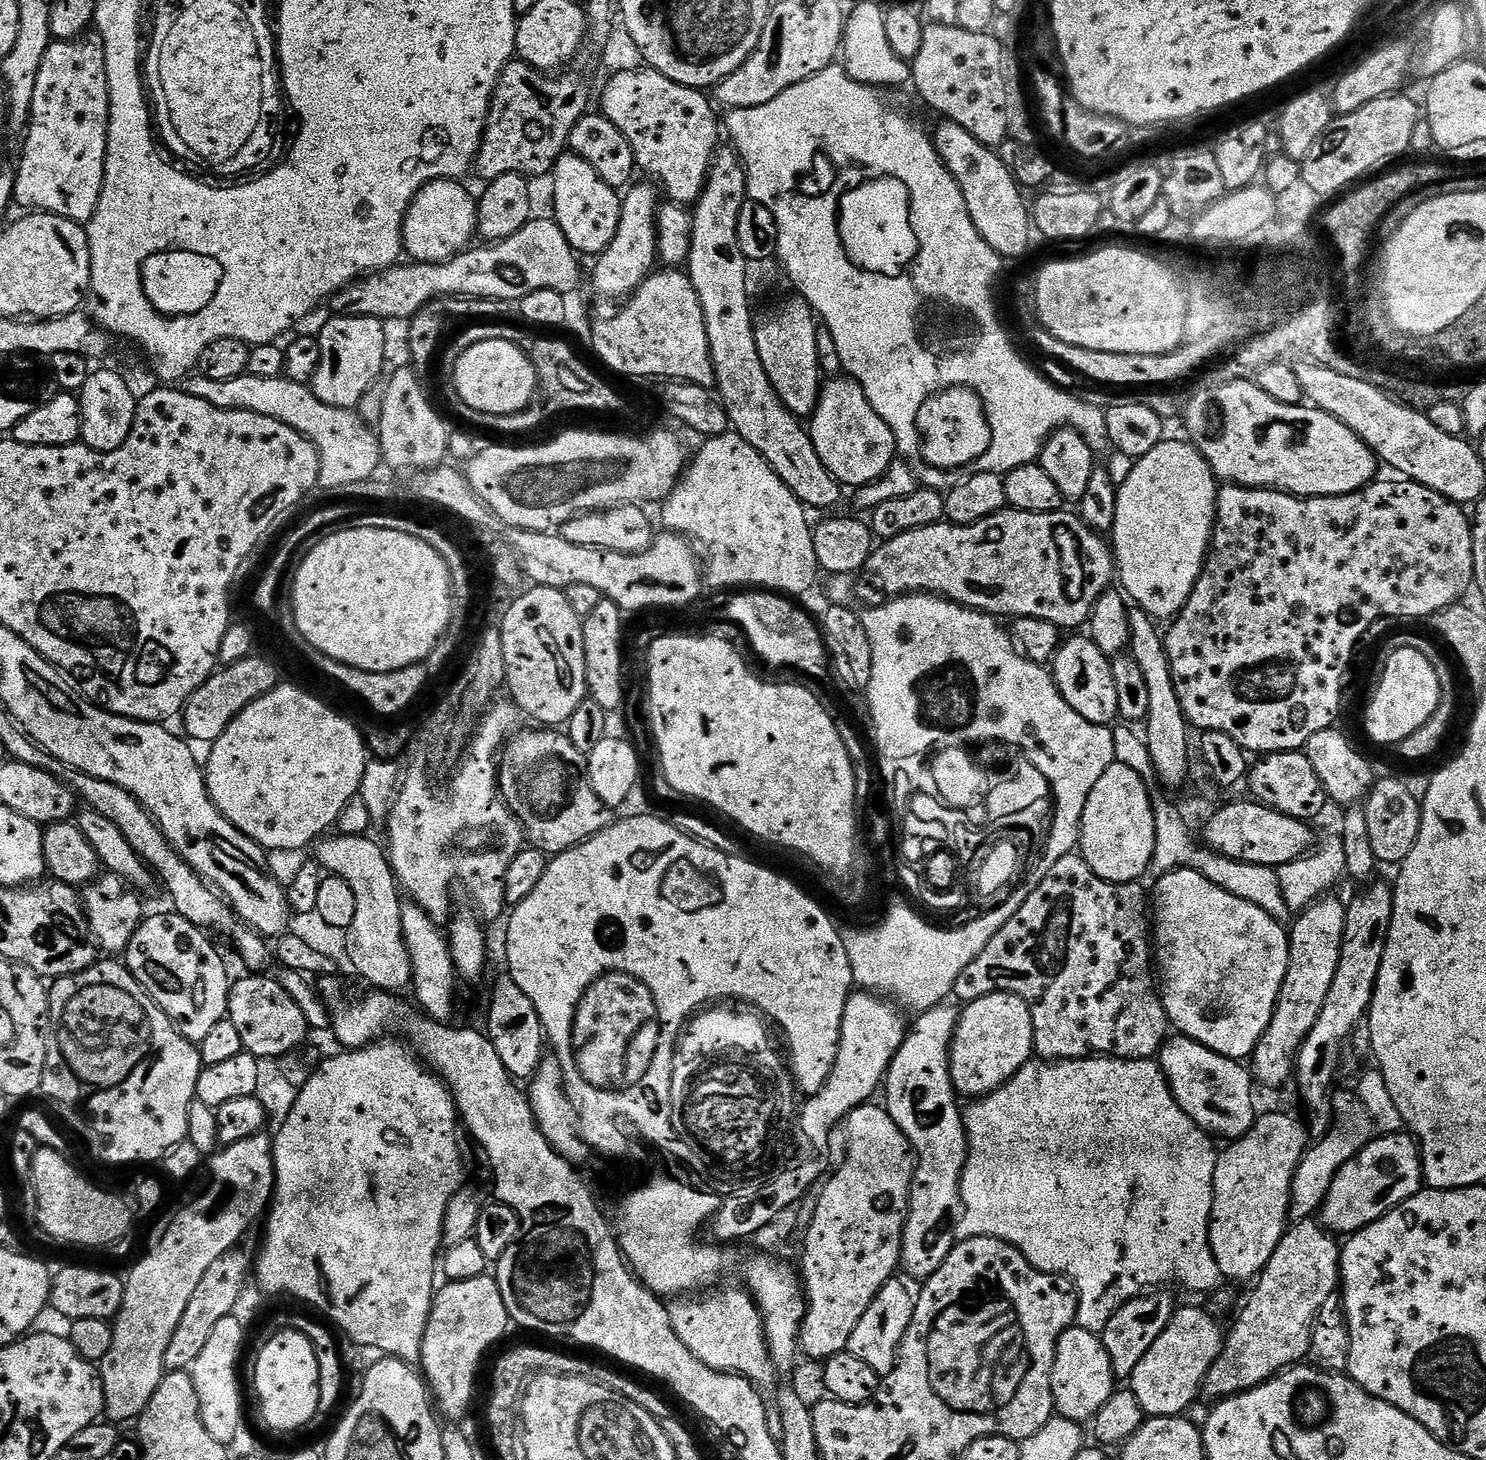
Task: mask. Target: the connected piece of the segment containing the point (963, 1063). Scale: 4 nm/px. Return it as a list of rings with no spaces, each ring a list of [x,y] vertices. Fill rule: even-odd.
[[[995,992],[963,1005],[952,1039],[952,1084],[961,1097],[983,1098],[1001,1088],[1034,1056],[1032,1010],[1014,994]]]

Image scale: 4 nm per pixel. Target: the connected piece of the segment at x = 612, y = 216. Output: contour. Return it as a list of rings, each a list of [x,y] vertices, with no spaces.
[[[565,154],[559,156],[552,167],[552,208],[556,225],[562,230],[566,242],[581,257],[595,258],[614,242],[614,234],[618,230],[621,197],[617,189],[606,186],[598,174],[594,174],[594,166],[580,156]]]

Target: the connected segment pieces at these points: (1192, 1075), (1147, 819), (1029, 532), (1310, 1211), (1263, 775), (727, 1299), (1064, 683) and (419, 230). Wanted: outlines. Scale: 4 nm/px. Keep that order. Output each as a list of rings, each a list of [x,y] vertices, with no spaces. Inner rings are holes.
[[[1176,1034],[1165,1039],[1158,1063],[1178,1106],[1205,1132],[1216,1138],[1225,1136],[1225,1141],[1231,1142],[1251,1130],[1258,1115],[1258,1109],[1252,1105],[1254,1077],[1241,1061],[1226,1058],[1188,1036]]]
[[[1128,764],[1110,765],[1106,774],[1098,778],[1090,798],[1086,798],[1086,810],[1082,810],[1079,855],[1102,878],[1111,884],[1134,884],[1143,872],[1152,867],[1154,854],[1153,793],[1148,793],[1144,780]]]
[[[1005,508],[1004,511],[994,514],[990,518],[986,518],[982,522],[974,522],[973,524],[949,524],[947,522],[941,522],[935,524],[934,526],[922,526],[922,530],[910,530],[906,534],[898,534],[898,538],[890,538],[889,540],[883,541],[873,551],[872,557],[868,560],[868,566],[866,569],[867,575],[870,574],[876,579],[876,584],[884,592],[889,592],[887,595],[889,597],[895,598],[897,596],[902,596],[905,594],[935,594],[937,596],[943,596],[945,600],[953,600],[956,604],[963,604],[965,608],[975,608],[977,612],[987,612],[990,616],[995,616],[997,618],[1019,618],[1025,616],[1026,618],[1042,618],[1046,622],[1054,622],[1062,630],[1068,630],[1068,628],[1076,628],[1072,630],[1080,630],[1087,625],[1088,621],[1092,618],[1092,611],[1094,606],[1098,602],[1098,598],[1102,598],[1104,592],[1109,591],[1113,587],[1114,577],[1117,575],[1116,571],[1116,561],[1114,559],[1114,553],[1110,547],[1109,541],[1105,539],[1101,533],[1093,531],[1092,528],[1086,527],[1083,520],[1080,519],[1079,515],[1075,511],[1068,512],[1069,510],[1061,510],[1059,512],[1051,512],[1050,514],[1030,514],[1029,512],[1019,512],[1017,508]]]
[[[1352,1090],[1338,1092],[1332,1097],[1332,1128],[1324,1137],[1309,1147],[1296,1167],[1296,1173],[1292,1175],[1292,1197],[1288,1214],[1293,1221],[1313,1219],[1323,1209],[1324,1199],[1328,1196],[1328,1191],[1338,1170],[1342,1170],[1342,1166],[1346,1166],[1346,1162],[1353,1160],[1374,1139],[1371,1115],[1357,1093]]]
[[[1303,751],[1295,752],[1270,752],[1251,765],[1250,775],[1247,777],[1247,787],[1252,787],[1252,792],[1257,801],[1281,812],[1284,816],[1298,818],[1305,822],[1316,822],[1324,812],[1324,807],[1329,807],[1330,801],[1326,790],[1322,786],[1322,778],[1318,778],[1314,766],[1310,766],[1310,758]]]
[[[724,1288],[721,1292],[712,1290],[701,1296],[692,1294],[687,1298],[673,1299],[668,1304],[670,1322],[678,1338],[682,1338],[685,1346],[703,1364],[719,1372],[745,1376],[753,1384],[767,1390],[778,1379],[776,1363],[772,1361],[768,1339],[764,1337],[764,1318],[760,1308],[752,1293],[740,1288]]]
[[[1084,634],[1073,635],[1076,636],[1073,640],[1065,639],[1061,643],[1050,665],[1052,679],[1055,680],[1062,698],[1066,698],[1066,702],[1070,702],[1070,706],[1078,710],[1082,718],[1086,718],[1086,722],[1115,725],[1120,711],[1118,693],[1114,690],[1111,659],[1102,654],[1102,650],[1098,650],[1098,646],[1094,646],[1094,642],[1087,635],[1080,635]]]
[[[435,180],[418,190],[406,210],[404,219],[404,252],[409,261],[418,264],[441,264],[452,260],[473,243],[477,235],[478,200],[462,185],[460,180]]]

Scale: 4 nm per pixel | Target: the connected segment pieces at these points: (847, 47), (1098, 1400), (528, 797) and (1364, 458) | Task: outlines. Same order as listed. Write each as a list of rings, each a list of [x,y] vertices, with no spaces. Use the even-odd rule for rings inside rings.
[[[862,2],[849,11],[844,23],[844,38],[841,44],[841,61],[851,80],[868,87],[902,86],[911,83],[911,65],[898,59],[887,41],[885,11],[874,2]]]
[[[1079,1326],[1068,1328],[1058,1338],[1056,1357],[1052,1367],[1052,1397],[1056,1403],[1055,1411],[1067,1420],[1091,1422],[1095,1420],[1098,1410],[1102,1410],[1102,1406],[1106,1406],[1106,1402],[1110,1402],[1110,1398],[1117,1388],[1118,1381],[1110,1366],[1110,1354],[1106,1354],[1103,1339],[1097,1333]]]
[[[560,730],[536,731],[540,732],[521,731],[507,745],[506,755],[498,768],[500,796],[514,813],[515,819],[523,824],[527,843],[553,857],[610,827],[614,823],[614,812],[604,805],[598,794],[594,794],[594,786],[590,786],[588,781],[588,757],[578,750],[578,746],[574,746],[574,742],[570,742],[567,734]]]
[[[1250,380],[1217,384],[1217,388],[1198,393],[1182,412],[1187,439],[1206,458],[1217,481],[1238,484],[1242,488],[1271,488],[1307,498],[1345,496],[1377,479],[1376,455],[1369,450],[1366,442],[1362,442],[1362,438],[1358,438],[1358,434],[1354,434],[1354,430],[1350,430],[1350,426],[1338,422],[1338,418],[1303,403],[1277,402]]]

